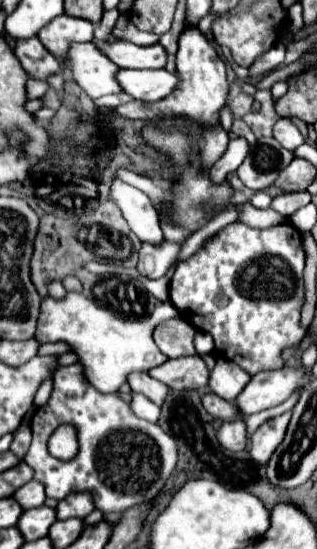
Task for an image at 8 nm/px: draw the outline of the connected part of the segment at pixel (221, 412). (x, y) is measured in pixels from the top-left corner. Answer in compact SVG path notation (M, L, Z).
M206 393L202 397L202 403L204 403L206 411L210 415L214 415L216 419L222 419L222 421L236 421L236 419L240 419L240 409L238 409L238 405L234 401L220 399L214 393Z

